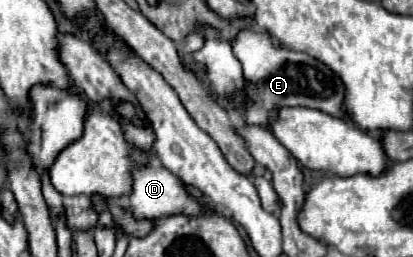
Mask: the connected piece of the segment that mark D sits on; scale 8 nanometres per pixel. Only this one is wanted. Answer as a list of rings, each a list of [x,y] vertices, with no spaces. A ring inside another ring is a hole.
[[[151,160],[149,164],[137,166],[131,170],[133,176],[133,188],[129,198],[129,212],[135,220],[155,220],[161,216],[169,216],[169,214],[199,214],[203,212],[201,204],[197,200],[193,200],[185,190],[183,190],[183,182],[173,176],[167,168],[161,166],[159,160]]]

